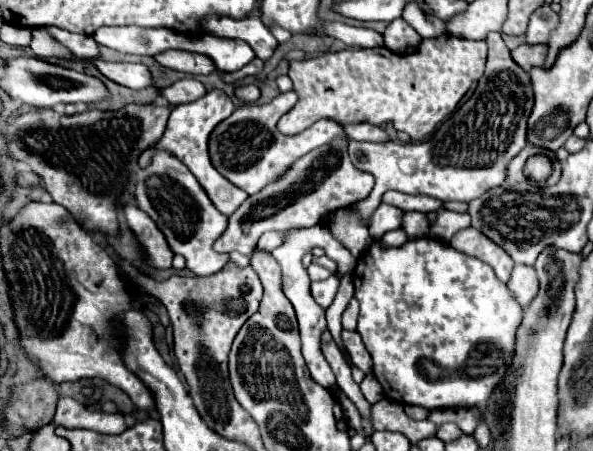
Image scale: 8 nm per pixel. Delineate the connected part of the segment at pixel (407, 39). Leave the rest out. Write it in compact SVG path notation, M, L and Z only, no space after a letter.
M403 17L391 21L383 37L385 37L385 45L391 51L405 51L407 47L417 47L421 43L419 33Z

